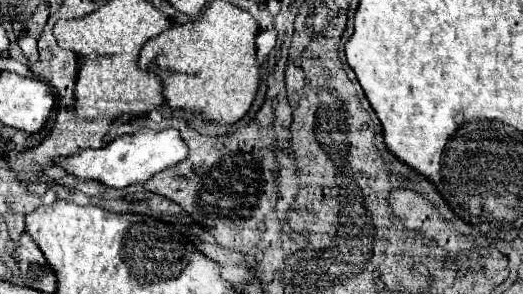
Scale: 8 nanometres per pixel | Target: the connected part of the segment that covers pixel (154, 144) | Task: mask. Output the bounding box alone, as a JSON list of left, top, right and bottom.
[54,129,188,189]

